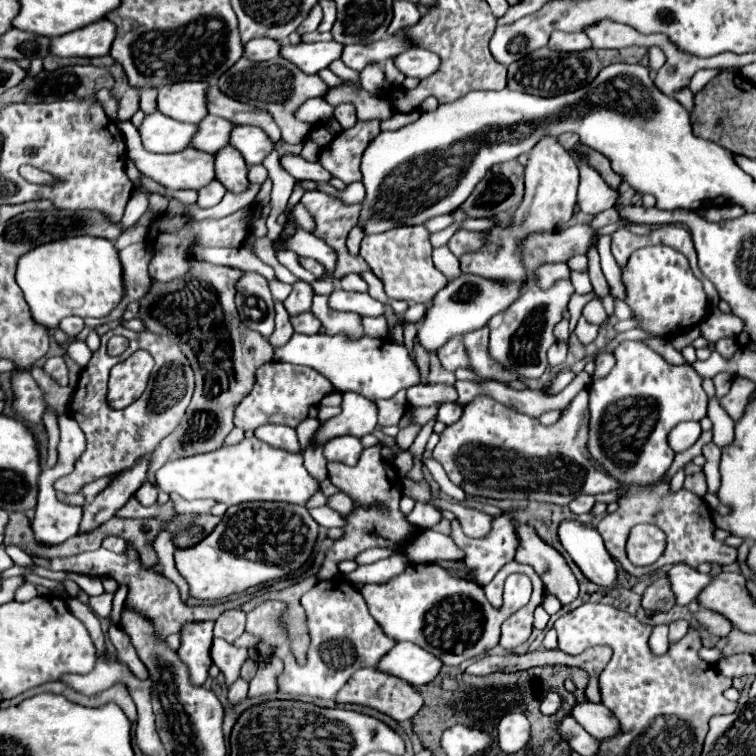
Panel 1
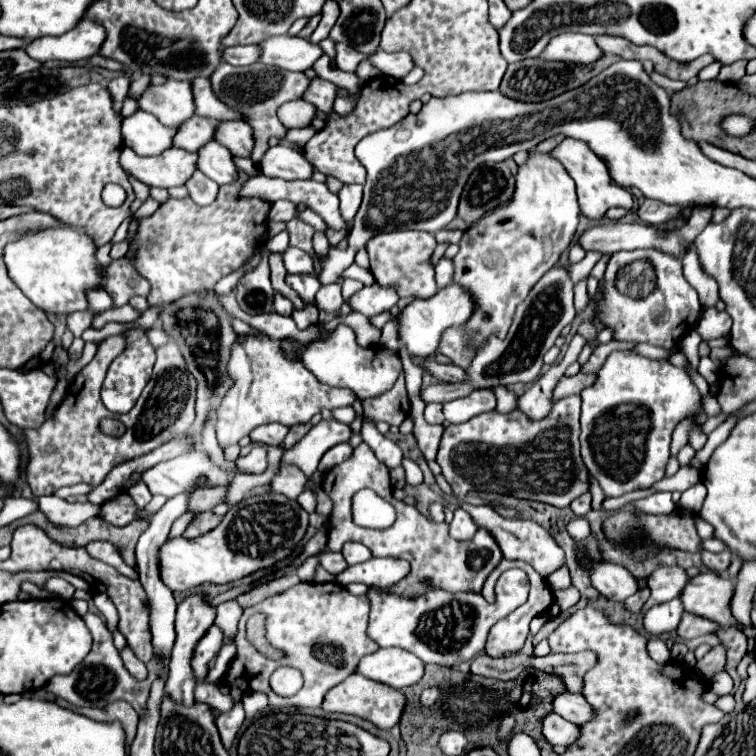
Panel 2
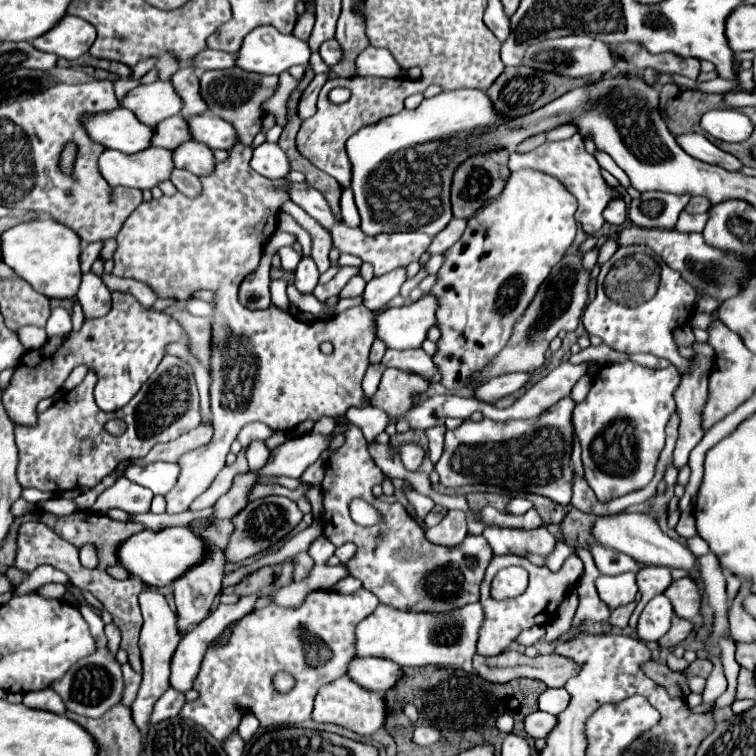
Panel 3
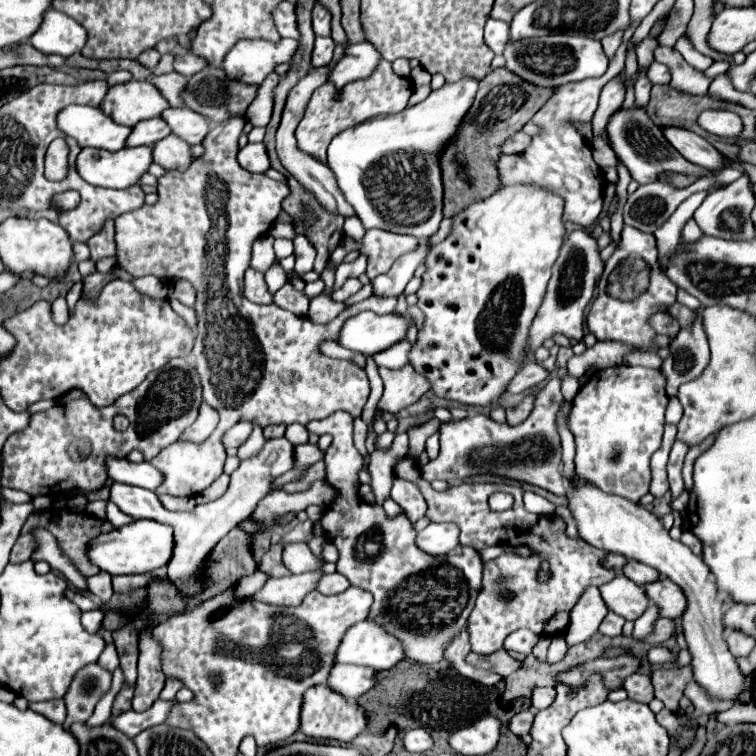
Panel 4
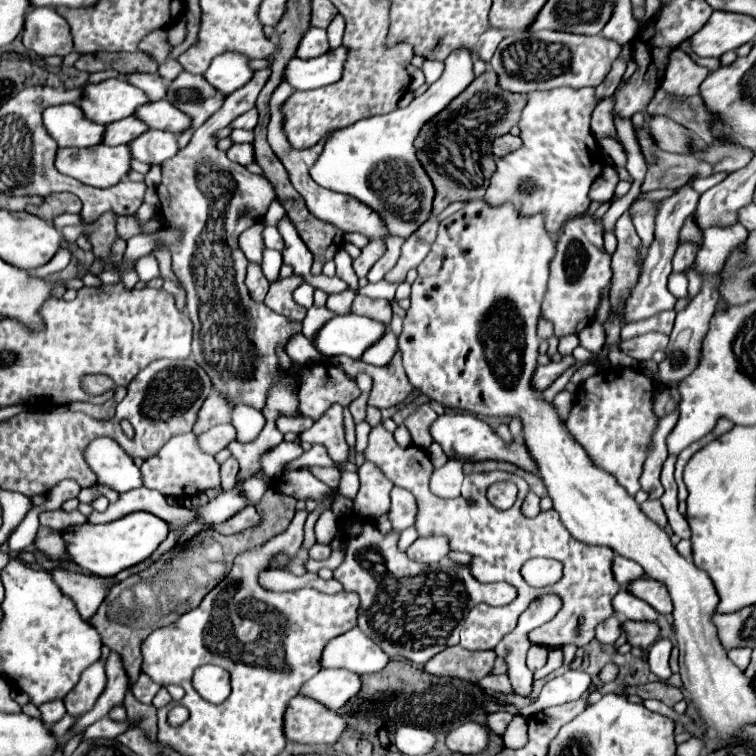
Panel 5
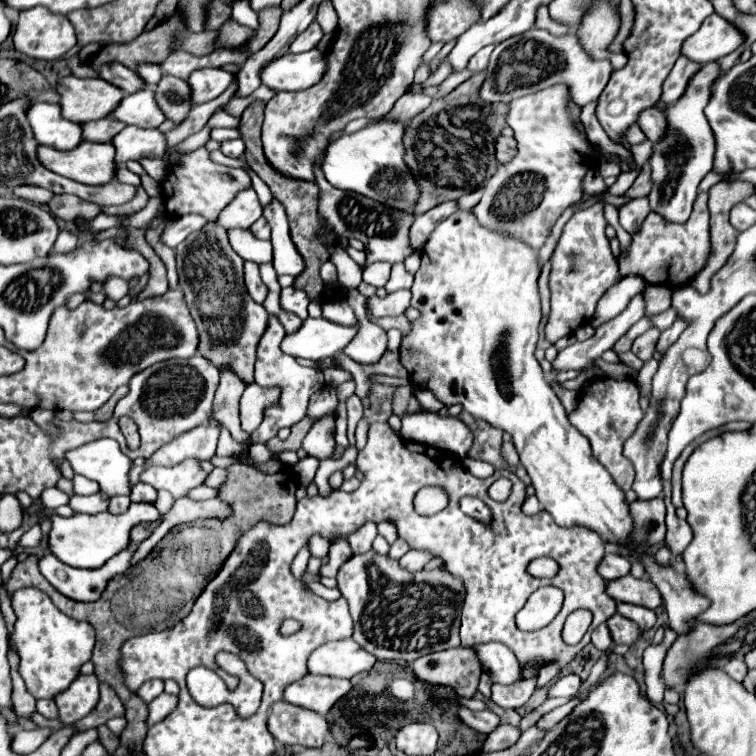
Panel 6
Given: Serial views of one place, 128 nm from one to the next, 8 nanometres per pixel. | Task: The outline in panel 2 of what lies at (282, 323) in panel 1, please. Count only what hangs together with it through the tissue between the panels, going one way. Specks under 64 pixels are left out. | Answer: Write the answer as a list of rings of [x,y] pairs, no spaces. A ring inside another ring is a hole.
[[[276,292],[276,296],[274,296],[274,310],[278,314],[282,314],[282,316],[290,316],[294,308],[292,308],[292,302],[288,298],[284,298],[280,292]]]

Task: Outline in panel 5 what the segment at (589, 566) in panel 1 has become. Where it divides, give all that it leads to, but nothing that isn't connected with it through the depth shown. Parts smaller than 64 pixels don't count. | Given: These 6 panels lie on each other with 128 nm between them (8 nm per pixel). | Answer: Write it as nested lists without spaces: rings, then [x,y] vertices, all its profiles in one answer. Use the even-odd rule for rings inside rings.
[[[624,588],[614,596],[612,606],[614,606],[616,614],[620,614],[626,620],[640,620],[640,622],[656,622],[658,620],[658,612],[654,612],[652,606],[648,606],[644,600],[632,596]]]

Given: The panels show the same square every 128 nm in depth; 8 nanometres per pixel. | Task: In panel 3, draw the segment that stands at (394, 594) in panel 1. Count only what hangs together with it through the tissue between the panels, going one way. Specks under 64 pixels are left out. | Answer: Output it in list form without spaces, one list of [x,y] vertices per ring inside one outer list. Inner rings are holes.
[[[504,568],[494,576],[492,586],[496,598],[506,598],[512,594],[518,596],[518,592],[524,592],[524,588],[528,586],[528,572],[524,568]],[[468,604],[460,612],[448,616],[420,616],[390,606],[378,606],[368,618],[356,626],[356,658],[374,656],[386,658],[400,666],[426,666],[426,664],[454,664],[464,672],[474,672],[470,656],[476,652],[476,636],[482,620],[480,604]],[[454,634],[452,638],[444,636]]]

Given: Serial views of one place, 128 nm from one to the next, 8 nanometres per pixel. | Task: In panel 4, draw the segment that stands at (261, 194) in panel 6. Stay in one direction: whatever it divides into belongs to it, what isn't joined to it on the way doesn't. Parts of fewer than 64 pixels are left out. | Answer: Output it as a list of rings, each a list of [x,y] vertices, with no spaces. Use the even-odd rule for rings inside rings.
[[[279,219],[275,220],[269,234],[274,238],[287,238],[290,240],[293,240],[294,236],[296,235],[292,224],[284,223]]]

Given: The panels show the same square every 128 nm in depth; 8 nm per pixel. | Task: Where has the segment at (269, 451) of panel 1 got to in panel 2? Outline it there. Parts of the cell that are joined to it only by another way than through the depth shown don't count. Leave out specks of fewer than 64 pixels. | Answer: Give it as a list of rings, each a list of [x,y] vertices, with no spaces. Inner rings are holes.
[[[254,448],[246,458],[236,460],[240,472],[262,474],[266,470],[266,448]],[[188,452],[188,456],[178,456],[166,462],[160,462],[142,472],[140,480],[150,488],[152,494],[162,496],[176,496],[188,490],[198,476],[208,478],[208,486],[224,486],[230,484],[234,474],[224,474],[218,466],[214,466],[204,452]],[[290,466],[290,474],[288,468],[280,468],[280,474],[274,476],[270,482],[272,492],[280,492],[288,498],[298,498],[298,494],[304,490],[304,484],[306,476],[296,466]]]

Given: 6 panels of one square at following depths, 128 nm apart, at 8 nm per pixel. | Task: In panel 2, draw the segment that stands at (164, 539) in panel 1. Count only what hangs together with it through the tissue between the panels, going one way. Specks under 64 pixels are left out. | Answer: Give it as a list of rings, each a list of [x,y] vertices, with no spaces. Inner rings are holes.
[[[186,512],[184,516],[180,516],[174,524],[172,524],[172,530],[170,530],[170,538],[172,536],[180,536],[186,528],[188,528],[188,524],[194,520],[194,516],[196,516],[196,512]]]

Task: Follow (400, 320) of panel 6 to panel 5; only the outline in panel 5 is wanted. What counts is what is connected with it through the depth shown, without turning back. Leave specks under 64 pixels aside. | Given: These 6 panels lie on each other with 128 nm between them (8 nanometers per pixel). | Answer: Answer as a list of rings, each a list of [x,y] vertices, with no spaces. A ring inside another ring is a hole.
[[[362,294],[356,296],[354,306],[352,306],[352,312],[362,314],[362,316],[368,316],[372,320],[378,320],[378,322],[382,322],[386,326],[392,320],[392,308],[390,308],[390,302],[388,300],[368,298],[368,296],[362,296]]]

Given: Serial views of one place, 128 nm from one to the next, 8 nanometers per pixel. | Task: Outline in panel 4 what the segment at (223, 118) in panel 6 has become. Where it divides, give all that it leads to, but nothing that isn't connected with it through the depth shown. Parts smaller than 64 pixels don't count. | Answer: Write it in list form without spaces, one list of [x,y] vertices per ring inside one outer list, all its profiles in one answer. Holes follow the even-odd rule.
[[[270,74],[256,92],[256,98],[252,100],[252,104],[246,110],[246,122],[250,122],[252,126],[266,126],[272,114],[272,88],[278,84],[280,76],[278,74]]]

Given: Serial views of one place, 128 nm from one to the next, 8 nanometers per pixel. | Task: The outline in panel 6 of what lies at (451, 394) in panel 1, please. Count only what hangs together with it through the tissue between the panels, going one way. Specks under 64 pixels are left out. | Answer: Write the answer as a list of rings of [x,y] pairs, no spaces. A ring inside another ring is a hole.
[[[590,206],[576,212],[564,226],[564,232],[552,254],[552,274],[550,274],[550,314],[544,326],[548,342],[556,342],[564,336],[572,336],[580,326],[588,324],[602,294],[622,280],[618,272],[618,262],[610,250],[610,240],[606,236],[606,218],[602,206]]]

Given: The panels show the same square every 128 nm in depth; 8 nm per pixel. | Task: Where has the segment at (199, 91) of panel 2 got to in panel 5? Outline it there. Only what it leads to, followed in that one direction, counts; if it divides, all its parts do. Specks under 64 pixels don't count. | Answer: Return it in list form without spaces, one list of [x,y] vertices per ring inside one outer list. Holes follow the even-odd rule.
[[[136,72],[136,74],[126,74],[124,76],[132,86],[140,88],[150,100],[162,100],[166,96],[166,84],[160,80],[160,76],[156,74],[142,74],[142,72]]]

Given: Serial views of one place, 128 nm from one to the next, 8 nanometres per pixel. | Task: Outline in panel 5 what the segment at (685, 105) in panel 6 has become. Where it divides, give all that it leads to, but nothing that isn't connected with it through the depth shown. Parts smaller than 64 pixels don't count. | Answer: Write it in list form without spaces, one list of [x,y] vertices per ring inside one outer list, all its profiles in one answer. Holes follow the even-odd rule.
[[[688,180],[684,186],[680,186],[672,196],[660,200],[656,204],[656,234],[654,234],[654,242],[648,250],[648,256],[646,256],[646,262],[642,266],[642,272],[640,272],[640,278],[636,282],[636,286],[632,288],[630,296],[628,296],[628,302],[626,302],[626,308],[624,308],[624,320],[626,324],[628,322],[636,322],[636,320],[644,320],[644,318],[650,318],[658,312],[664,312],[664,310],[672,310],[674,308],[674,302],[676,298],[668,292],[666,288],[666,282],[668,282],[668,276],[672,272],[672,256],[678,248],[678,232],[684,224],[684,220],[696,210],[696,204],[698,204],[698,198],[700,194],[692,188],[692,182],[694,180]]]

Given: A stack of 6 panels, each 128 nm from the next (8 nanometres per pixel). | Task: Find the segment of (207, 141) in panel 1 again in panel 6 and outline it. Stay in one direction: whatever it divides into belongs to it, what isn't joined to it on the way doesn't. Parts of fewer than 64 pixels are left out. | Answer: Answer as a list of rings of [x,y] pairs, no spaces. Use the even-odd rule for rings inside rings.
[[[100,118],[84,122],[80,124],[80,128],[82,128],[82,138],[88,142],[112,142],[112,138],[124,128],[124,124],[114,118]]]

